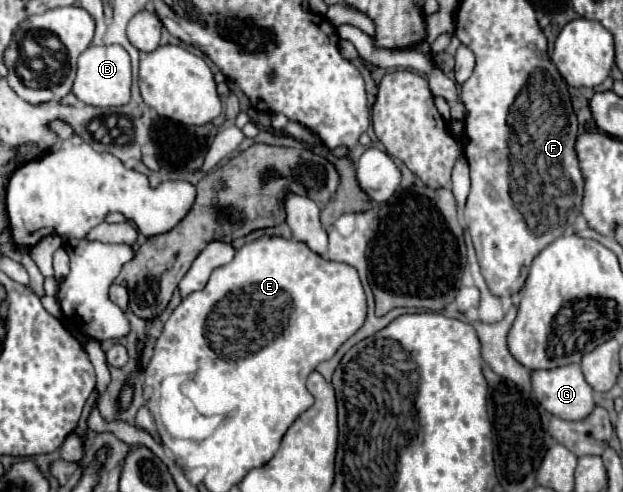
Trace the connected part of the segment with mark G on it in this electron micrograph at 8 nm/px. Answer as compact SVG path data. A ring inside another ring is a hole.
M571 363L569 367L555 367L553 371L533 371L531 385L541 407L545 407L551 415L557 415L561 419L571 419L571 421L585 419L595 407L595 393L585 383L583 371L577 363Z

